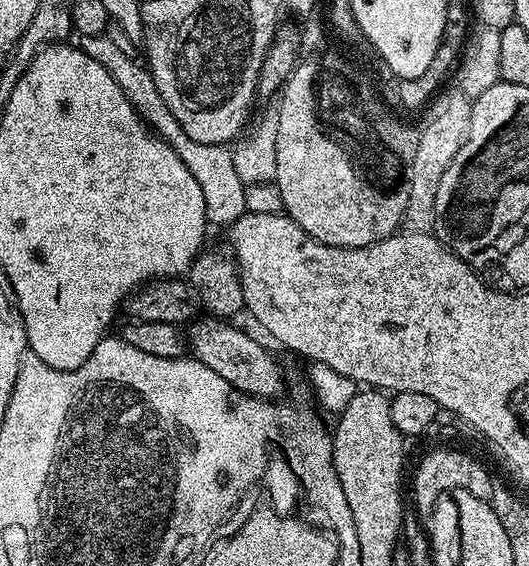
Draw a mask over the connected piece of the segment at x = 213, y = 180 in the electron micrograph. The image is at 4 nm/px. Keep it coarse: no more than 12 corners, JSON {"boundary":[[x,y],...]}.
{"boundary":[[109,35],[78,45],[172,147],[204,195],[209,225],[247,213],[225,145],[192,140],[149,69]]}

